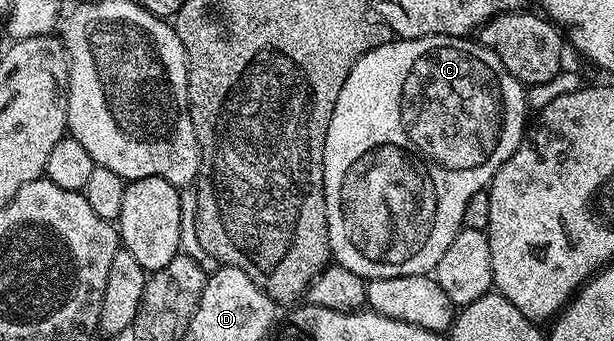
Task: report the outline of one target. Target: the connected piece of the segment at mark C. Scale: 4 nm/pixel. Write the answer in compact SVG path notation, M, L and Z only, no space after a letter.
M427 35L417 39L396 37L366 52L352 66L346 77L346 85L342 85L342 93L338 93L338 101L334 105L334 113L330 117L324 142L324 200L332 259L365 281L435 272L438 261L442 261L442 253L450 249L450 241L454 241L456 234L464 227L466 201L470 201L474 193L485 190L491 184L499 167L524 141L526 134L524 118L528 115L528 99L524 96L524 91L525 84L519 83L513 77L510 69L506 69L506 65L498 61L498 57L489 47L472 37L458 35Z

